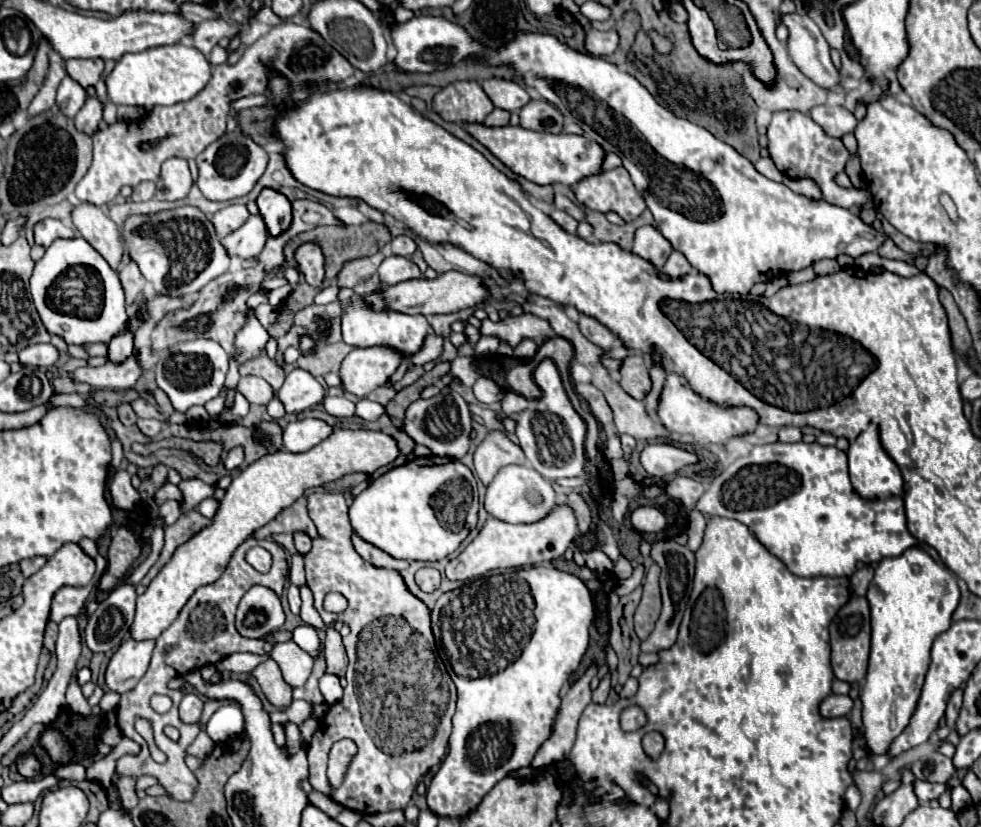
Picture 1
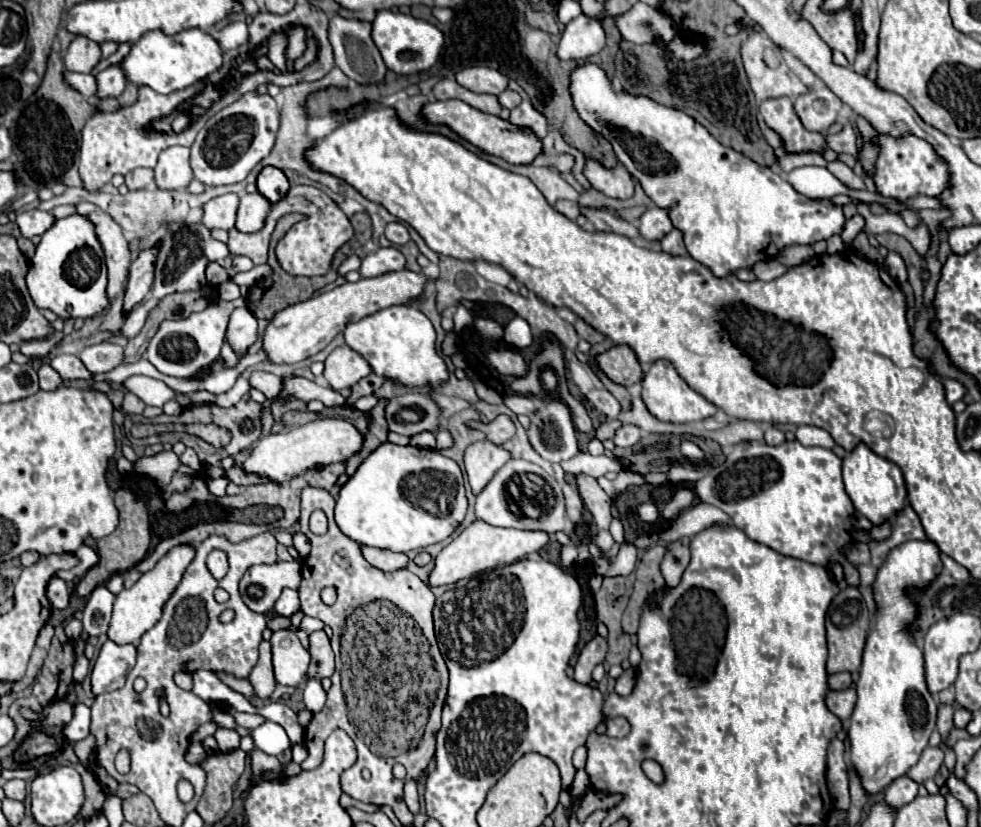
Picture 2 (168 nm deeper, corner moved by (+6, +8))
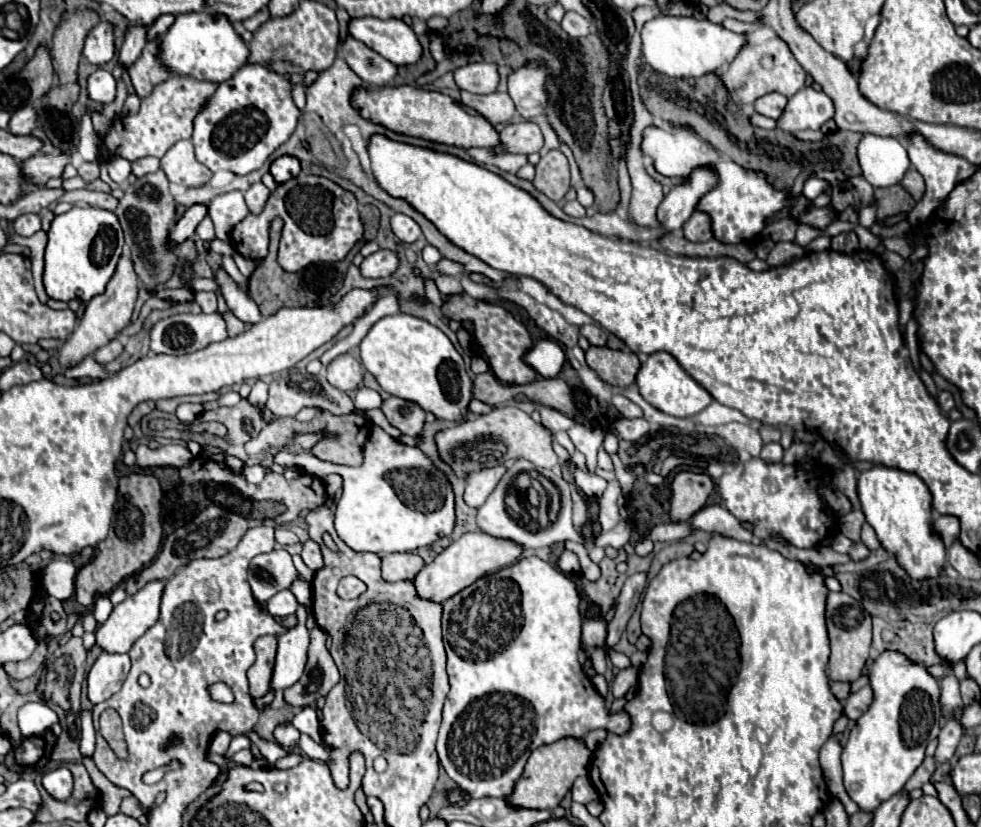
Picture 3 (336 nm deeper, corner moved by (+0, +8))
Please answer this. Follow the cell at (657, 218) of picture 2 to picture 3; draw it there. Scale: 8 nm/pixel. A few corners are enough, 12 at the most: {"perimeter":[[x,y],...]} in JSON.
{"perimeter":[[695,167],[657,209],[667,231],[681,229],[699,199],[719,183],[713,167]]}

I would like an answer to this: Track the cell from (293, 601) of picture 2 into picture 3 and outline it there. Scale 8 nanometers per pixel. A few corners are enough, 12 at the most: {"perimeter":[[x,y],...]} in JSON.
{"perimeter":[[289,589],[279,591],[267,601],[273,617],[287,617],[299,603]]}

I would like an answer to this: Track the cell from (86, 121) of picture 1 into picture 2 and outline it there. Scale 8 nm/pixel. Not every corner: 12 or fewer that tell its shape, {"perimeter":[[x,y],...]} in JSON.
{"perimeter":[[119,65],[99,71],[99,101],[117,99],[127,85]]}

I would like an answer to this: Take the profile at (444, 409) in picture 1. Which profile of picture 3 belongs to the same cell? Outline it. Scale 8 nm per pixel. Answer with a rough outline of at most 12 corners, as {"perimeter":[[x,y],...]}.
{"perimeter":[[389,397],[381,411],[403,435],[415,437],[425,421],[419,405]]}

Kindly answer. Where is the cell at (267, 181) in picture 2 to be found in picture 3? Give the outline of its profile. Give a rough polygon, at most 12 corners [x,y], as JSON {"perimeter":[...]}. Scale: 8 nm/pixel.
{"perimeter":[[283,155],[271,163],[277,183],[297,177],[299,159]]}

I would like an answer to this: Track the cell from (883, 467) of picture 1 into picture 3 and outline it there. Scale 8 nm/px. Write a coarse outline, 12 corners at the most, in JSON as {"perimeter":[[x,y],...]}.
{"perimeter":[[875,465],[859,501],[881,547],[917,581],[943,573],[931,493]]}

